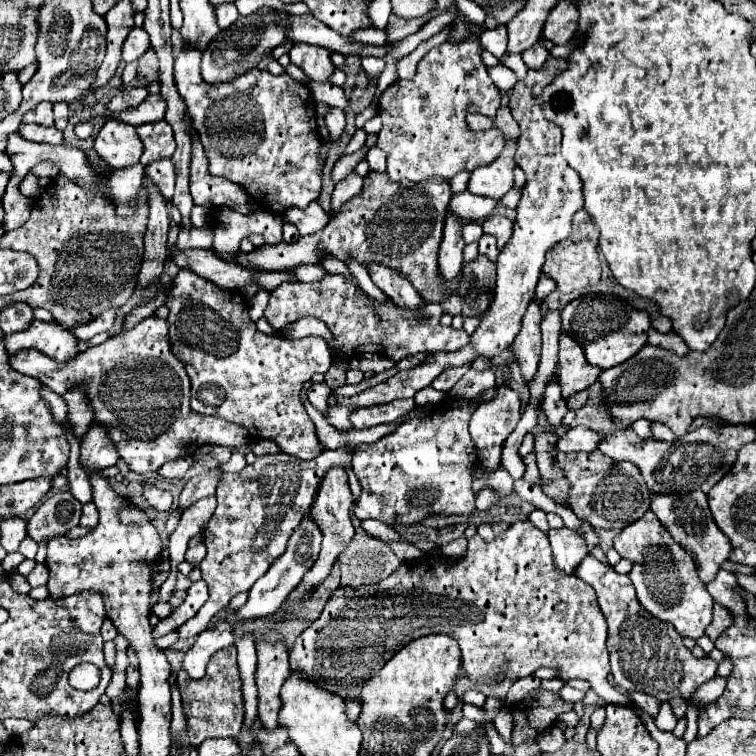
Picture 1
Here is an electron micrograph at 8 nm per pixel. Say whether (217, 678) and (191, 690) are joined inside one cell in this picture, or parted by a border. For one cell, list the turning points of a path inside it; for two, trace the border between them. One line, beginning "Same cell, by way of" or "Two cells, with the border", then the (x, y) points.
Same cell, by way of (207, 691)

